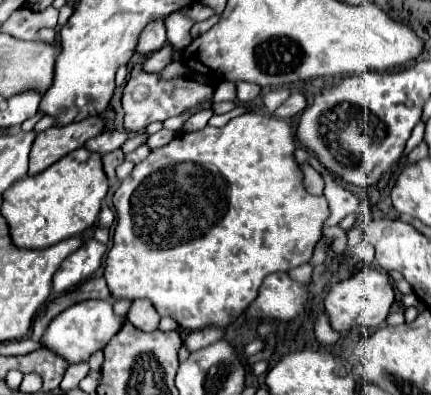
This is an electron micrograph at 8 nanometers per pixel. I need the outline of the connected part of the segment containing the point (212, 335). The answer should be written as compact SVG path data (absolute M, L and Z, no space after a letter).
M201 329L197 333L189 333L189 337L185 339L185 347L193 353L193 351L199 351L207 345L211 345L213 341L219 341L223 337L223 329Z

